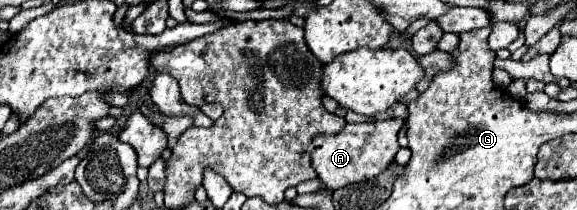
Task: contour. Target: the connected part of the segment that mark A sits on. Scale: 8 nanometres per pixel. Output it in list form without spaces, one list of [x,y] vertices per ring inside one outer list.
[[[390,118],[382,122],[368,122],[368,124],[346,124],[344,130],[334,136],[316,136],[312,140],[314,146],[312,168],[330,190],[362,180],[372,180],[374,176],[378,176],[390,166],[396,152],[400,150],[398,132],[402,126],[404,126],[402,118]]]

